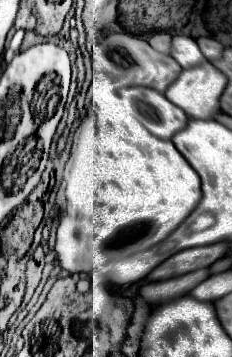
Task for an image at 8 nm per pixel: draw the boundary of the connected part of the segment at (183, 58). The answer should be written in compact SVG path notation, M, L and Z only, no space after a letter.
M174 35L172 37L170 55L182 69L196 67L196 65L202 65L206 61L202 51L198 49L196 41L192 37L186 37L186 35Z

